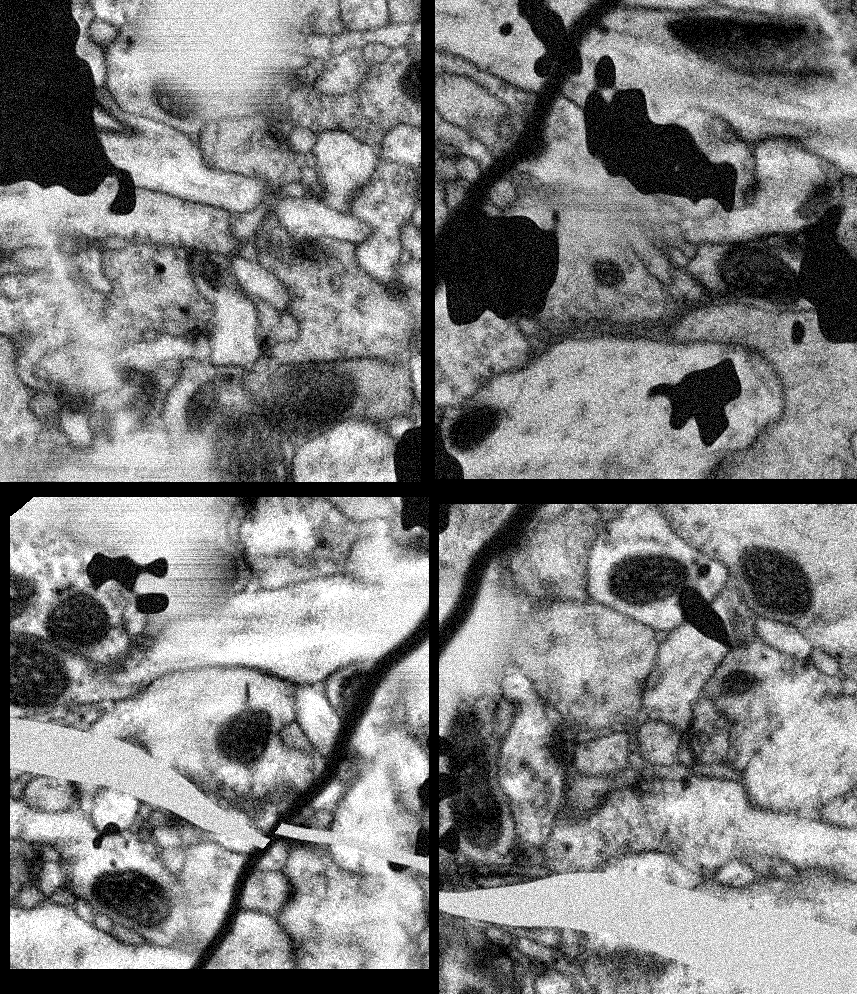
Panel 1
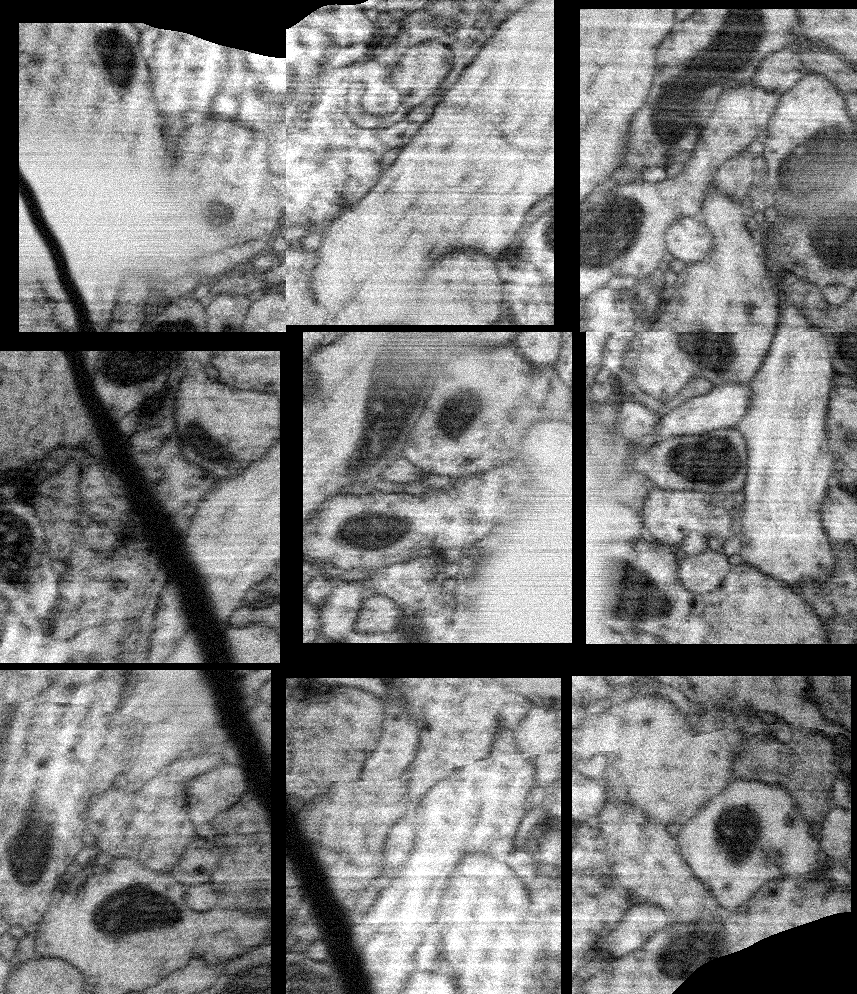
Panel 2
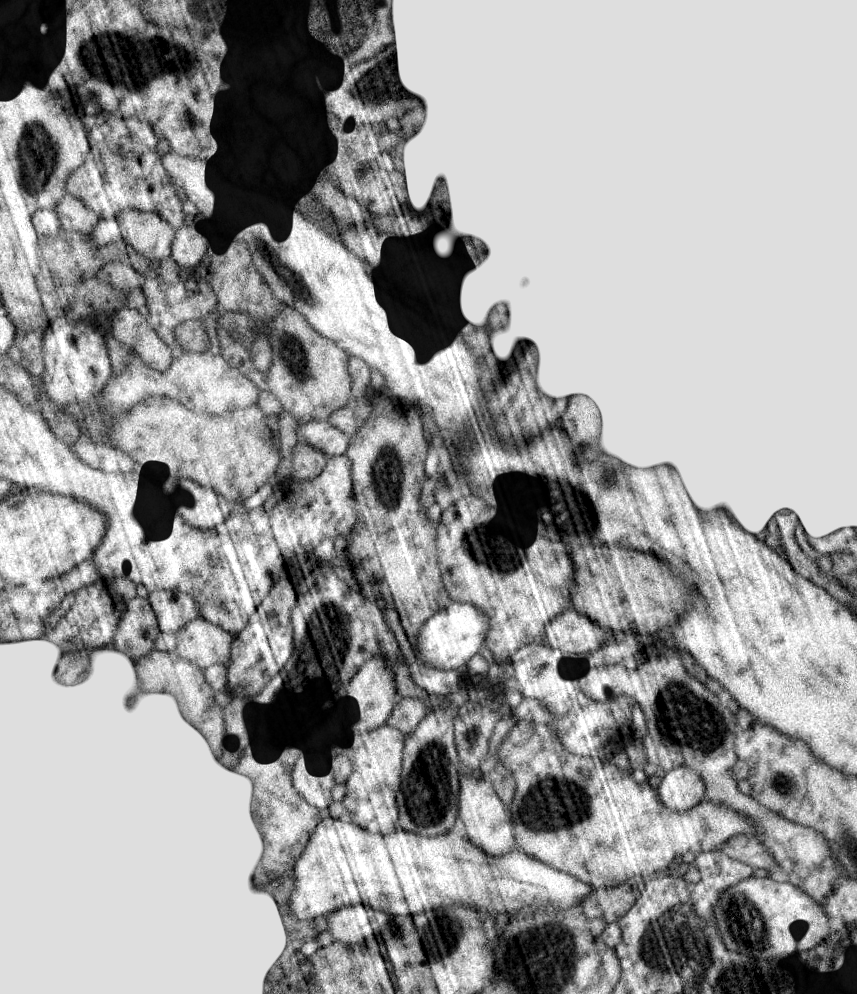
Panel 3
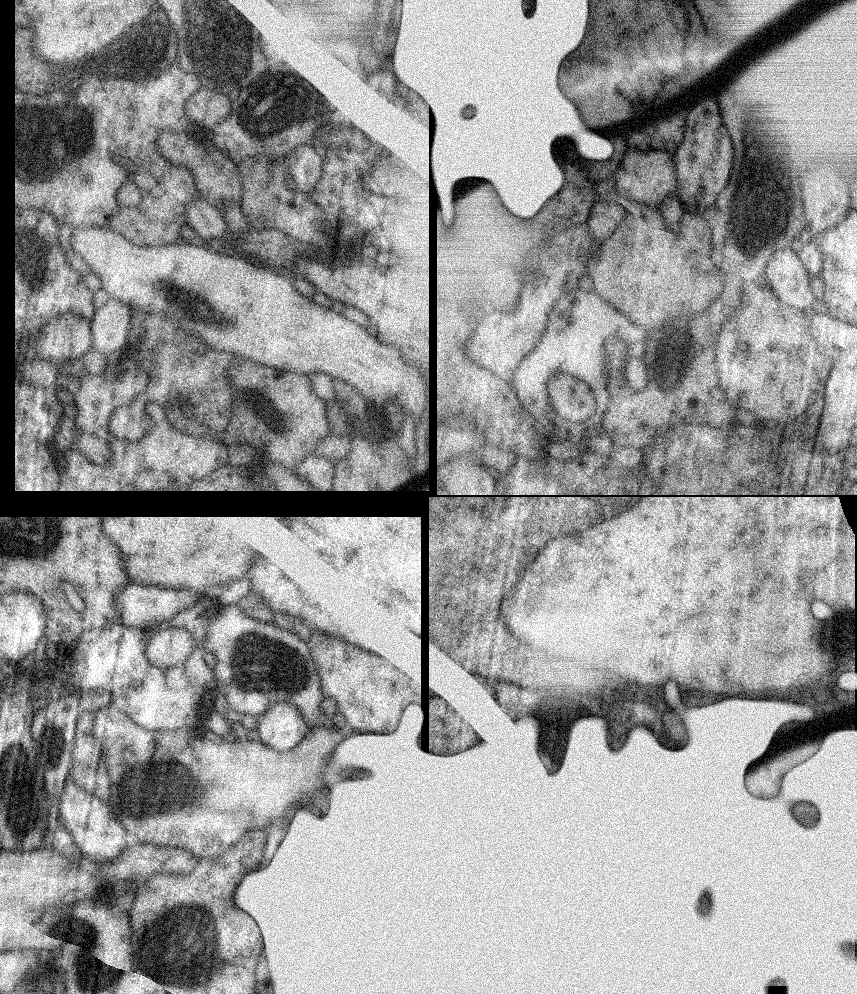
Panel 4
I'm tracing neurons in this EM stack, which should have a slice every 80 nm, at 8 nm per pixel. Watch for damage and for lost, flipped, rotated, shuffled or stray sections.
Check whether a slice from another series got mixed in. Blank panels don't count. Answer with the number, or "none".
none

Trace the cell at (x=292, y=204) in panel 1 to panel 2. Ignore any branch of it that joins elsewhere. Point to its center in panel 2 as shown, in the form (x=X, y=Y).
(x=528, y=110)

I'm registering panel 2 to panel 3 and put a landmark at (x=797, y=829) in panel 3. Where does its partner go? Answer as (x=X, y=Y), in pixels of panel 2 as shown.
(x=715, y=116)

